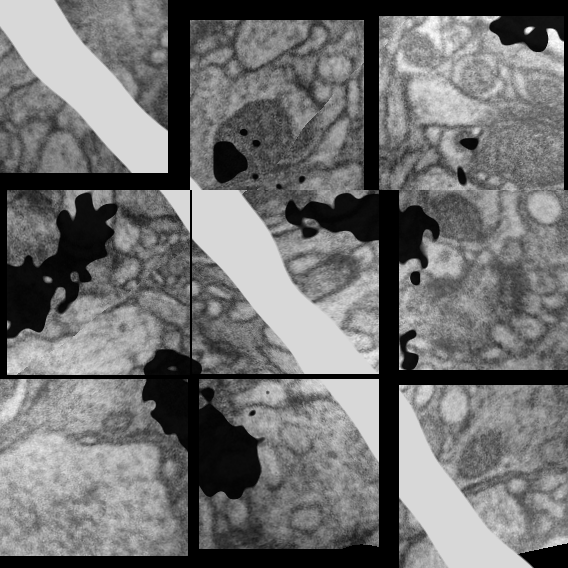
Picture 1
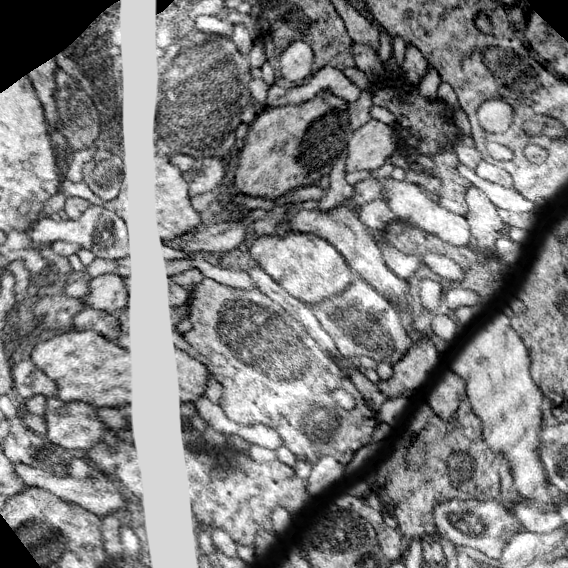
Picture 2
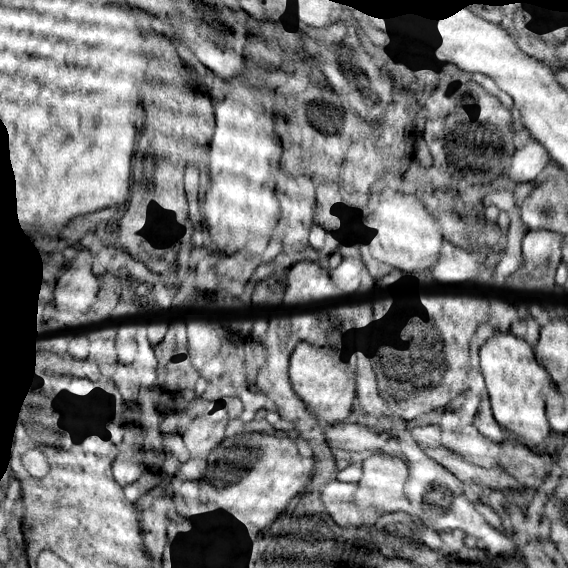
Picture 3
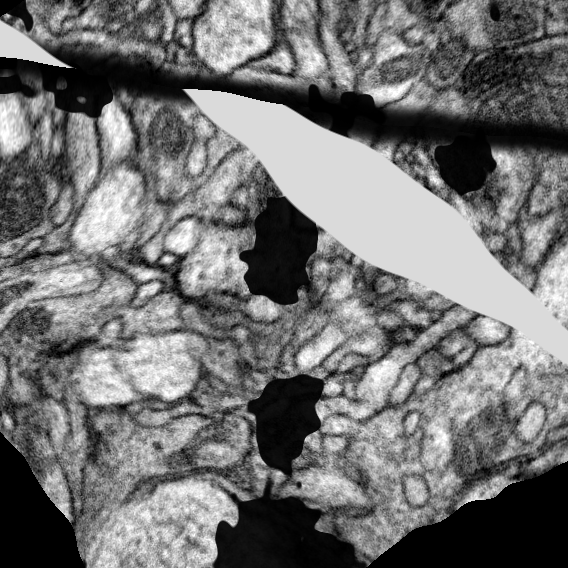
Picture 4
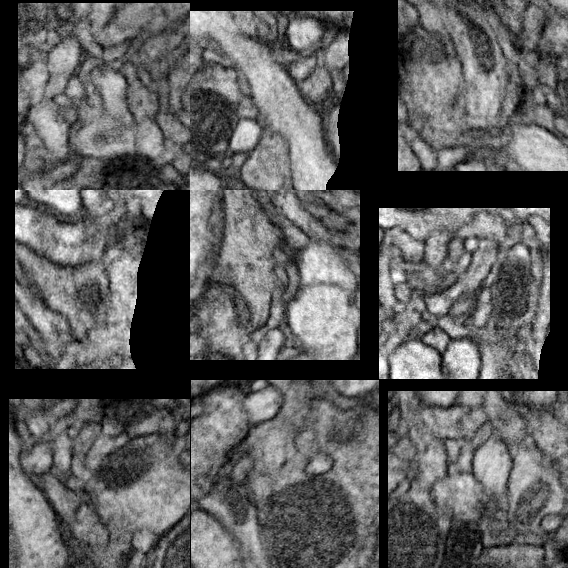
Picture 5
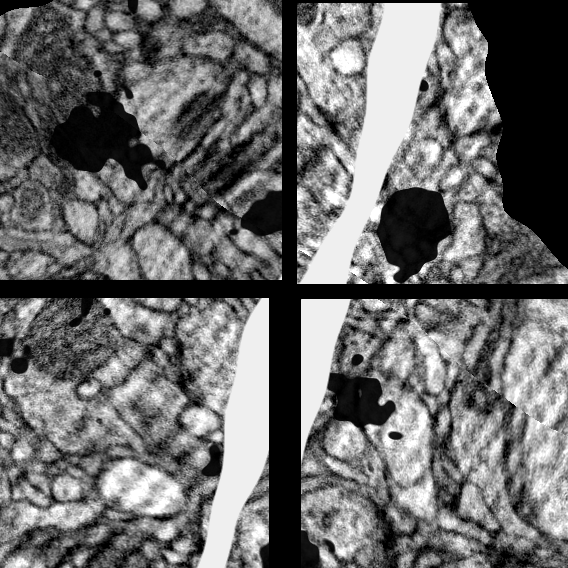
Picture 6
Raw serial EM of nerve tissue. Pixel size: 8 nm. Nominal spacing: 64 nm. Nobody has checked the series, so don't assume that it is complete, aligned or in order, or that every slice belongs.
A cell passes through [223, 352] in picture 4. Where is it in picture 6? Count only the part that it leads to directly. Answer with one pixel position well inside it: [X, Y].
[395, 356]

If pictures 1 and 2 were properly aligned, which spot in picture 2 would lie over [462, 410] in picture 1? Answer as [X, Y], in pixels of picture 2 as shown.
[491, 107]

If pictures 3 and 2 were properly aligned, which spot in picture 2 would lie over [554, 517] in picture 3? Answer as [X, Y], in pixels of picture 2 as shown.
[0, 287]

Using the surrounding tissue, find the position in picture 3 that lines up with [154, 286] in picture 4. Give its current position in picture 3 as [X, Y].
[317, 242]

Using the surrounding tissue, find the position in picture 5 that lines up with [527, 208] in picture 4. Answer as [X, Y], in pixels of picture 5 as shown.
[87, 503]

